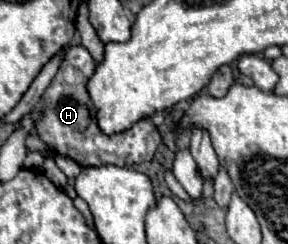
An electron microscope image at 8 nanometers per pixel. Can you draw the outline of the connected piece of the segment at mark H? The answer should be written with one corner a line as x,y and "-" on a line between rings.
69,46
67,54
59,66
59,72
55,74
53,82
43,94
43,104
37,108
41,112
41,118
35,122
39,138
55,152
61,156
67,156
81,166
105,166
105,164
115,164
115,166
135,166
141,162
149,162
161,142
161,136
157,128
149,120
139,120
137,126
131,126
125,132
117,134
103,134
99,128
89,128
91,126
91,112
95,114
97,108
93,106
89,92
87,92
87,82
95,72
95,60
87,52
85,46

